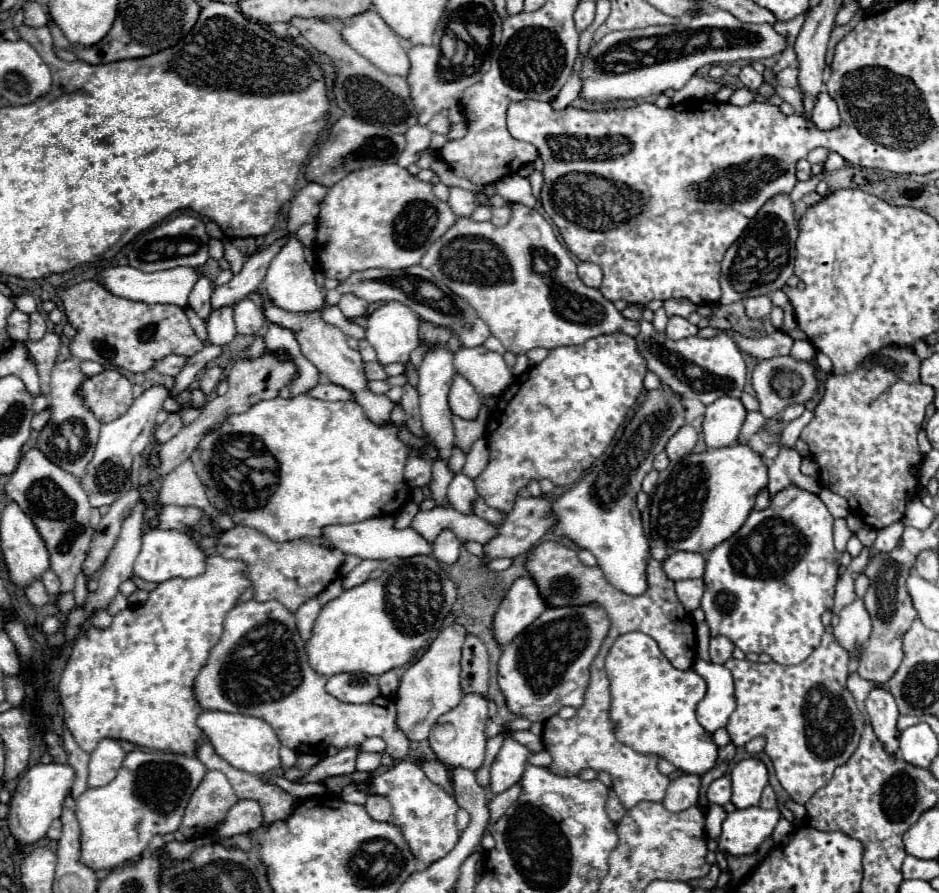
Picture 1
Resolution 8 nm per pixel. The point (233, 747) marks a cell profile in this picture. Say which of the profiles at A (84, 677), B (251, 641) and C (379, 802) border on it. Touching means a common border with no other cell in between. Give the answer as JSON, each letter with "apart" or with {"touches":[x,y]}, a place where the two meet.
{"A":{"touches":[197,725]},"B":{"touches":[249,715]},"C":"apart"}

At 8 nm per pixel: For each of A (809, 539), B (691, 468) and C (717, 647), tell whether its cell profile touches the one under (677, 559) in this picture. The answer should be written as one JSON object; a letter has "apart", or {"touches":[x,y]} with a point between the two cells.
{"A":{"touches":[704,566]},"B":{"touches":[692,551]},"C":"apart"}

